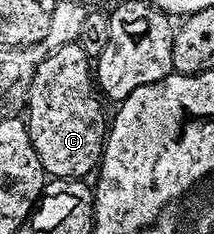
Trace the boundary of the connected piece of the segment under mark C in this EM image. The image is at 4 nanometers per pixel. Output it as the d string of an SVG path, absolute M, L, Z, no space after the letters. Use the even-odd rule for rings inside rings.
M78 43L59 46L49 56L43 58L34 77L27 85L29 91L29 116L27 127L31 146L35 146L35 154L39 154L39 162L50 177L59 180L75 180L85 178L100 165L101 152L105 148L107 135L107 112L101 109L102 97L95 83L95 72L91 67L91 58Z

